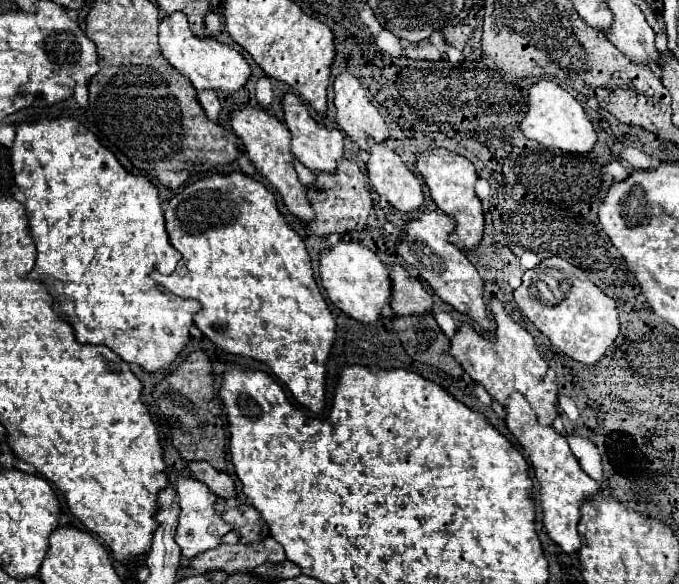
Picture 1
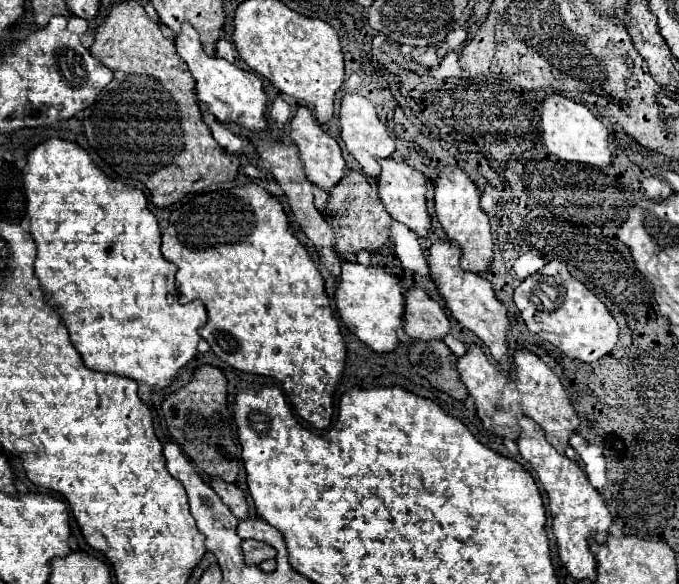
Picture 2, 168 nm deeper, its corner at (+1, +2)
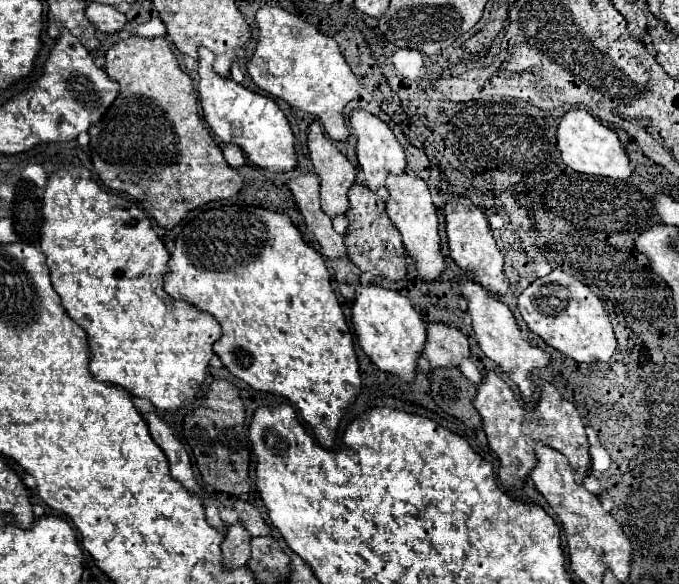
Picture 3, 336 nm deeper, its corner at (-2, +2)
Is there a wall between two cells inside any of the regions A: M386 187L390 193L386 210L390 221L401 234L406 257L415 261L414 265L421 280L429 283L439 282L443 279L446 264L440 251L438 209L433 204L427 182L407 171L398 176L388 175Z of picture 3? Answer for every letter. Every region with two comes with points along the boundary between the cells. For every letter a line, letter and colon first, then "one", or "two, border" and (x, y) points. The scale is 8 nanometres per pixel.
A: one

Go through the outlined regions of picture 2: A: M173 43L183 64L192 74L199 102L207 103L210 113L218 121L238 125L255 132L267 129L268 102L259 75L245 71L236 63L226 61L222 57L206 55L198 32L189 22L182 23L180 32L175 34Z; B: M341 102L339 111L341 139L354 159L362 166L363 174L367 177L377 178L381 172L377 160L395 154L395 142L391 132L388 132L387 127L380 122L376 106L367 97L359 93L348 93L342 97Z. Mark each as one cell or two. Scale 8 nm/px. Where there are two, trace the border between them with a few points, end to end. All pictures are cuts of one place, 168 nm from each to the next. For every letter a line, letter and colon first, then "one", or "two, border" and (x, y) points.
A: one
B: one

